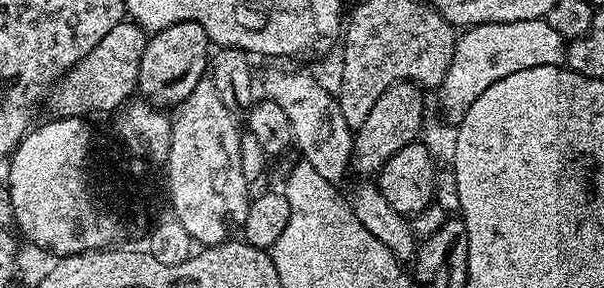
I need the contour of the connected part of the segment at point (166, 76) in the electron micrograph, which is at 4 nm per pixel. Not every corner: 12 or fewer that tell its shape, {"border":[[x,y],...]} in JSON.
{"border":[[177,20],[145,41],[136,91],[180,104],[206,75],[211,41]]}

